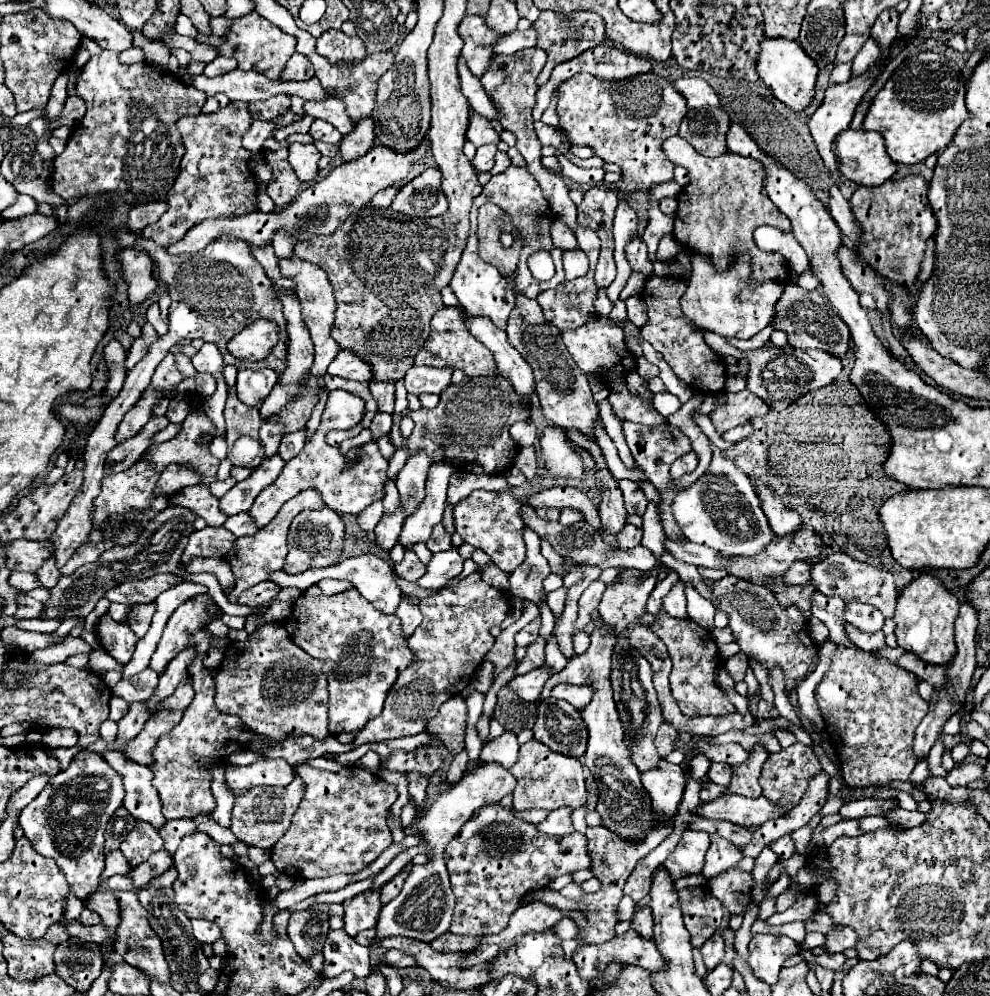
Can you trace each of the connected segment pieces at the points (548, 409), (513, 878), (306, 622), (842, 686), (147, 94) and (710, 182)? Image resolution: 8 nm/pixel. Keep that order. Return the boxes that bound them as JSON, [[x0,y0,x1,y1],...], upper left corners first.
[[506,294,600,438],[444,804,592,936],[286,584,412,734],[816,646,928,786],[50,36,206,206],[662,136,792,286]]

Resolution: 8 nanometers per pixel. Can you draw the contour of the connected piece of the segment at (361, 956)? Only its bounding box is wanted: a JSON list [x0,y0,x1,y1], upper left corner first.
[324,930,370,978]

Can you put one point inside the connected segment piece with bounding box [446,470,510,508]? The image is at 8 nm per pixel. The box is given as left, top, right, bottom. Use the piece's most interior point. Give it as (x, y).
(462, 483)

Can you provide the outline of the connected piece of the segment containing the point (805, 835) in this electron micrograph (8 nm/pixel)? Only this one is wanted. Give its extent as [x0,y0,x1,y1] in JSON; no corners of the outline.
[791,814,820,854]

